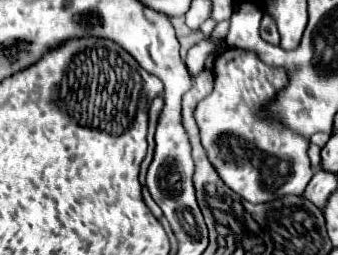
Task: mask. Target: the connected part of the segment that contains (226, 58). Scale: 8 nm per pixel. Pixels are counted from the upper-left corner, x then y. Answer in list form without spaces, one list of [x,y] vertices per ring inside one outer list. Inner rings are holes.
[[[227,48],[215,58],[213,76],[213,92],[197,104],[193,118],[219,178],[251,204],[271,202],[283,194],[303,194],[313,176],[307,158],[309,140],[275,122],[257,118],[257,112],[287,84],[285,70],[265,66],[251,52]]]

